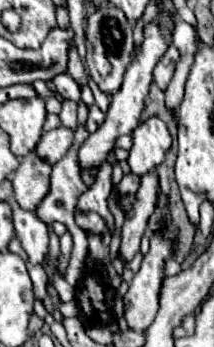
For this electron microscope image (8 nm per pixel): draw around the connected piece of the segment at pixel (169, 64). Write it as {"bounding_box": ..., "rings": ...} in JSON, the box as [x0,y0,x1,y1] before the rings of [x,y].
{"bounding_box":[153,44,179,92],"rings":[[[171,44],[169,50],[165,52],[165,56],[161,58],[161,62],[155,66],[155,72],[153,72],[153,78],[155,78],[155,84],[165,92],[167,84],[171,82],[173,78],[173,72],[175,72],[175,64],[179,60],[179,50]]]}

